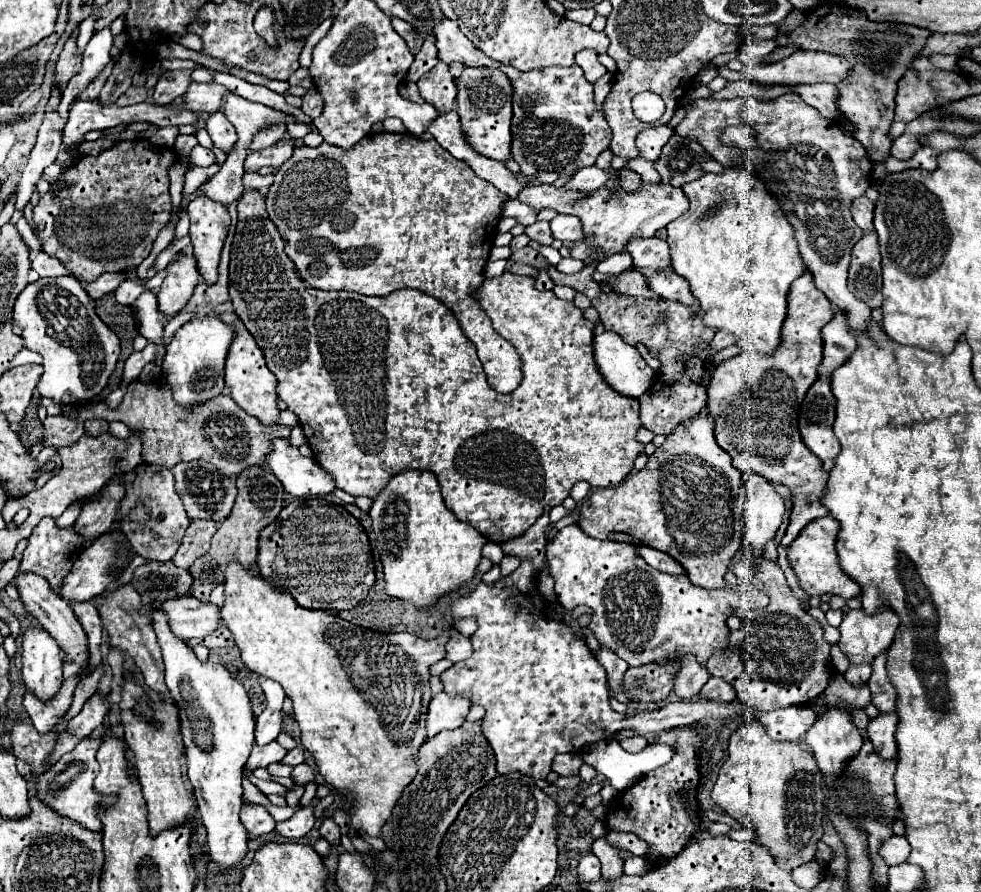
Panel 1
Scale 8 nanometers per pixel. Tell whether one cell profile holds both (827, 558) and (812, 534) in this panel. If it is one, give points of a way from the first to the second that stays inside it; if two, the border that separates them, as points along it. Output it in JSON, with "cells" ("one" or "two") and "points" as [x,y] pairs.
{"cells":"one","points":[[825,557],[819,540]]}

